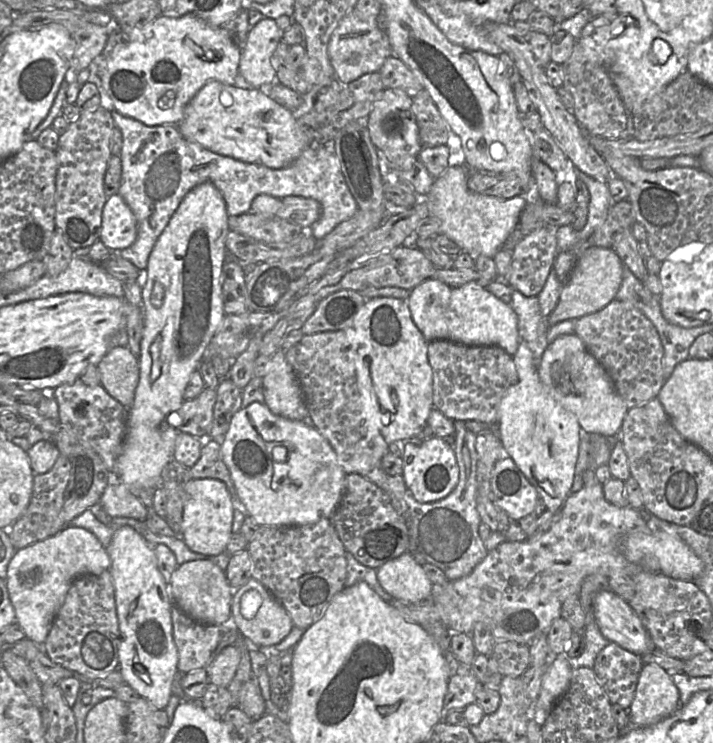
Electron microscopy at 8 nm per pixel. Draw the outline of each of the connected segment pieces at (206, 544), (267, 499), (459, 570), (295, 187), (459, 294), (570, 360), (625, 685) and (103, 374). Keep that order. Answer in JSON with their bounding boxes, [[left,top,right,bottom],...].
[[182,478,233,555],[221,402,346,526],[406,420,488,581],[111,111,358,270],[408,278,520,356],[538,334,629,436],[593,643,643,708],[97,346,139,408]]

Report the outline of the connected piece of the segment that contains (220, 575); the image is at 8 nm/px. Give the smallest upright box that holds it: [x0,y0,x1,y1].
[169,560,234,625]

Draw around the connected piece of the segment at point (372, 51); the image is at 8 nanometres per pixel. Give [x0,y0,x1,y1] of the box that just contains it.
[328,11,393,85]

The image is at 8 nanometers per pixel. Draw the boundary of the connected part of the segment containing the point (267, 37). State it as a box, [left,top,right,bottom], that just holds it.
[239,17,282,89]

